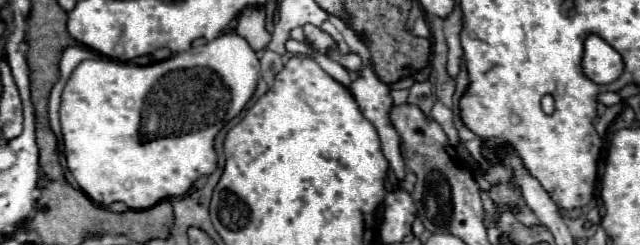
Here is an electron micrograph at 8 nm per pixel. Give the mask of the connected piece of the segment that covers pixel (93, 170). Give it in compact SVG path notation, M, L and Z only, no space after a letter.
M223 33L217 39L209 41L209 45L205 45L203 49L177 53L165 61L157 61L157 63L151 63L145 67L133 65L133 63L121 63L121 61L105 59L105 57L83 61L83 63L79 63L79 67L75 67L71 79L67 81L67 85L63 89L63 97L61 97L59 113L61 113L67 167L69 167L71 175L75 177L75 181L79 183L81 191L87 193L87 197L91 197L99 205L111 205L115 201L123 201L131 209L149 209L167 197L181 197L193 187L193 183L201 175L211 175L217 169L217 153L213 149L215 137L235 115L239 115L243 111L243 107L247 105L247 101L251 99L251 95L257 89L257 79L259 79L259 59L257 59L255 51L251 51L251 47L247 47L247 41L239 39L239 35L235 35L235 33Z

